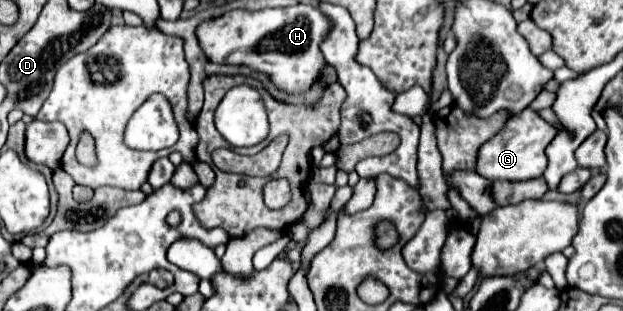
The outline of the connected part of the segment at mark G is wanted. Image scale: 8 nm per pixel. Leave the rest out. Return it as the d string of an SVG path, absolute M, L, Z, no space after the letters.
M525 108L521 114L509 118L497 136L483 144L477 158L477 172L487 180L529 180L539 178L545 172L547 158L545 148L557 136L557 128L545 122L535 110Z

